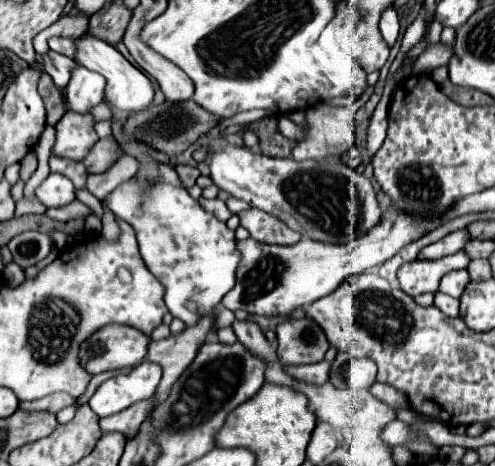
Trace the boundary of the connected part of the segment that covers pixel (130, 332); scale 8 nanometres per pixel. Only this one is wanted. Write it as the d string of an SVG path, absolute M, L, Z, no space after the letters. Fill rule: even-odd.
M105 325L79 345L79 363L91 375L139 365L147 355L149 337L125 325Z

